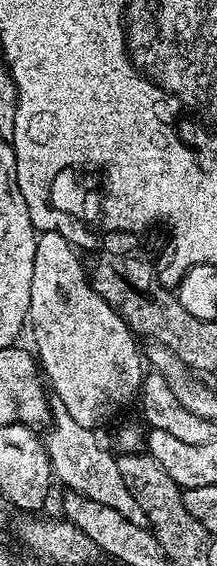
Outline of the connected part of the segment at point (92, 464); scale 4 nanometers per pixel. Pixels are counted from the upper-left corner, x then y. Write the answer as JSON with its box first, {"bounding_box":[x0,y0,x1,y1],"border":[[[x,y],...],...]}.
{"bounding_box":[44,397,149,526],"border":[[[50,397],[51,425],[49,435],[44,435],[45,451],[49,454],[49,467],[53,469],[53,477],[62,482],[66,491],[87,496],[87,500],[95,500],[95,504],[103,504],[119,512],[119,516],[127,516],[131,524],[149,526],[143,508],[139,508],[139,500],[127,492],[127,484],[123,484],[123,476],[119,476],[117,459],[101,447],[97,434],[74,421],[74,417],[67,412],[63,401]]]}

